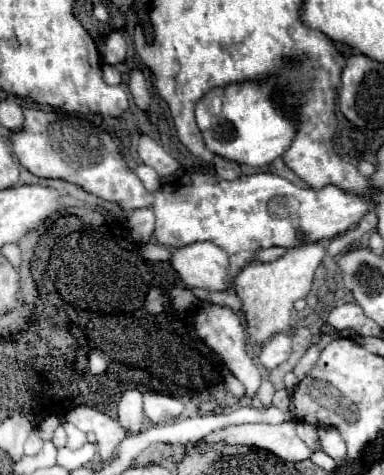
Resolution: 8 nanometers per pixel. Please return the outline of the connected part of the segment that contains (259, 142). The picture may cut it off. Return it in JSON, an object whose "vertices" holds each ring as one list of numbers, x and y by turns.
{"vertices":[[273,80,263,84,239,82,207,92,197,102,195,110,205,146,225,160,249,166,267,166,279,158,291,146,297,120,283,116,283,112,271,102,271,90]]}

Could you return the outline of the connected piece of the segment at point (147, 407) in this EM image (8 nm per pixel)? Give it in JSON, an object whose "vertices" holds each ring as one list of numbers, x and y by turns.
{"vertices":[[147,392,143,398,143,410,153,424,167,424,179,418,185,412,185,406,179,398,173,398,169,394]]}

